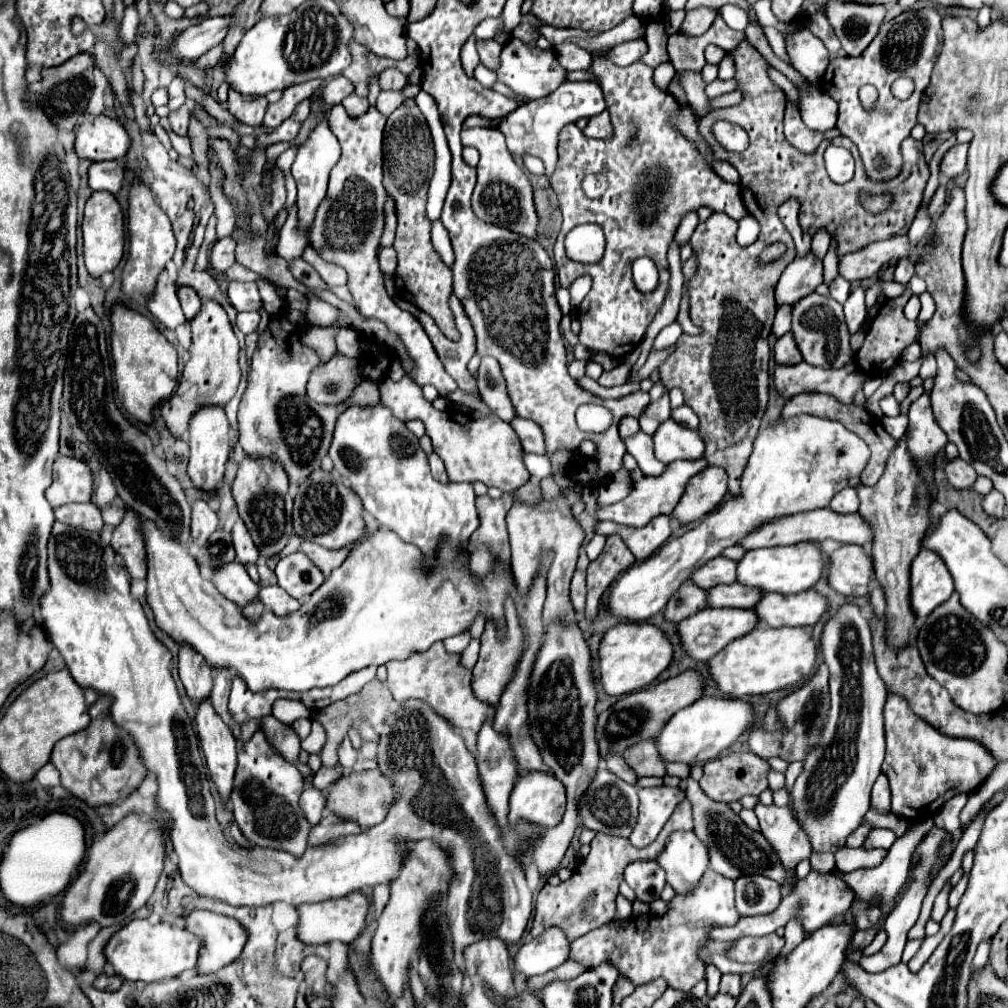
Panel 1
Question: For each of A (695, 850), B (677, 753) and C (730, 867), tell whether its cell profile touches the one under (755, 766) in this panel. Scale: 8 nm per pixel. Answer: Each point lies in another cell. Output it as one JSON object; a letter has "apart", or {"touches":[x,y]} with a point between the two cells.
{"A":"apart","B":{"touches":[717,757]},"C":{"touches":[708,795]}}

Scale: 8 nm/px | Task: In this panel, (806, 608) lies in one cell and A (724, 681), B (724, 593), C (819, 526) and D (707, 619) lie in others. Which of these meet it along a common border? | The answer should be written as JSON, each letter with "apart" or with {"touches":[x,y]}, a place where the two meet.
{"A":{"touches":[782,626]},"B":{"touches":[758,601]},"C":"apart","D":{"touches":[756,616]}}

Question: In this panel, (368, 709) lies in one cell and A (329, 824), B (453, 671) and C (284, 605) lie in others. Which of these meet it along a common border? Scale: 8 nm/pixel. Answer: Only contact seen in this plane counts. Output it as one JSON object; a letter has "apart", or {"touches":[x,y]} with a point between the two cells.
{"A":"apart","B":{"touches":[390,691]},"C":"apart"}

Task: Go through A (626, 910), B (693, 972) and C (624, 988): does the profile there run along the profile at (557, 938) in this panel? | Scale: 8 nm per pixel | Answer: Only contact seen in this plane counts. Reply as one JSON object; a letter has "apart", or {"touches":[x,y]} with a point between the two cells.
{"A":"apart","B":{"touches":[569,950]},"C":"apart"}

